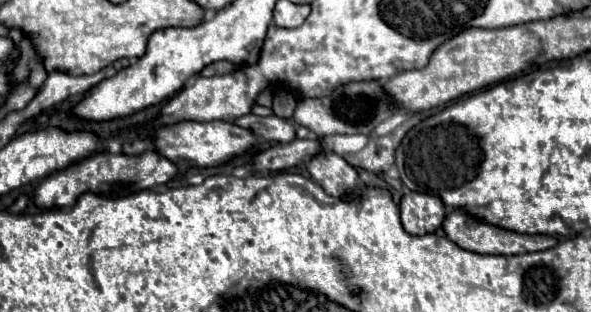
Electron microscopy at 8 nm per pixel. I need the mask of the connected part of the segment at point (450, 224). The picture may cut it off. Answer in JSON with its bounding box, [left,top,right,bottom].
[443,210,557,254]

